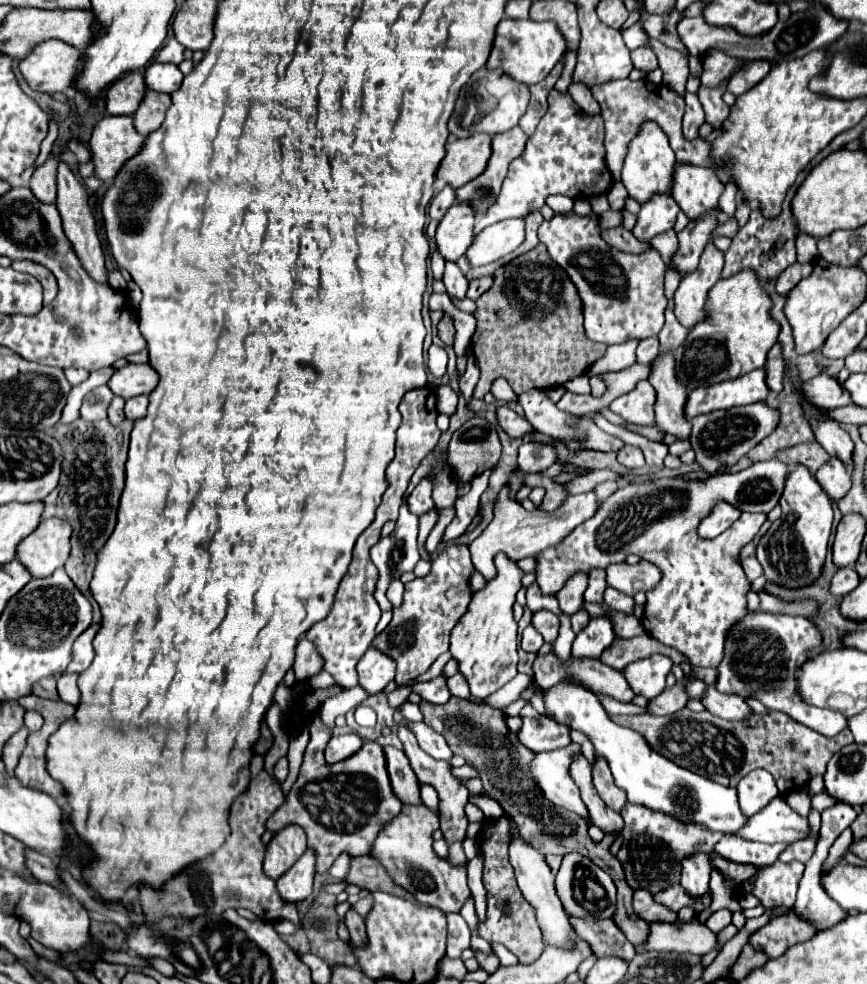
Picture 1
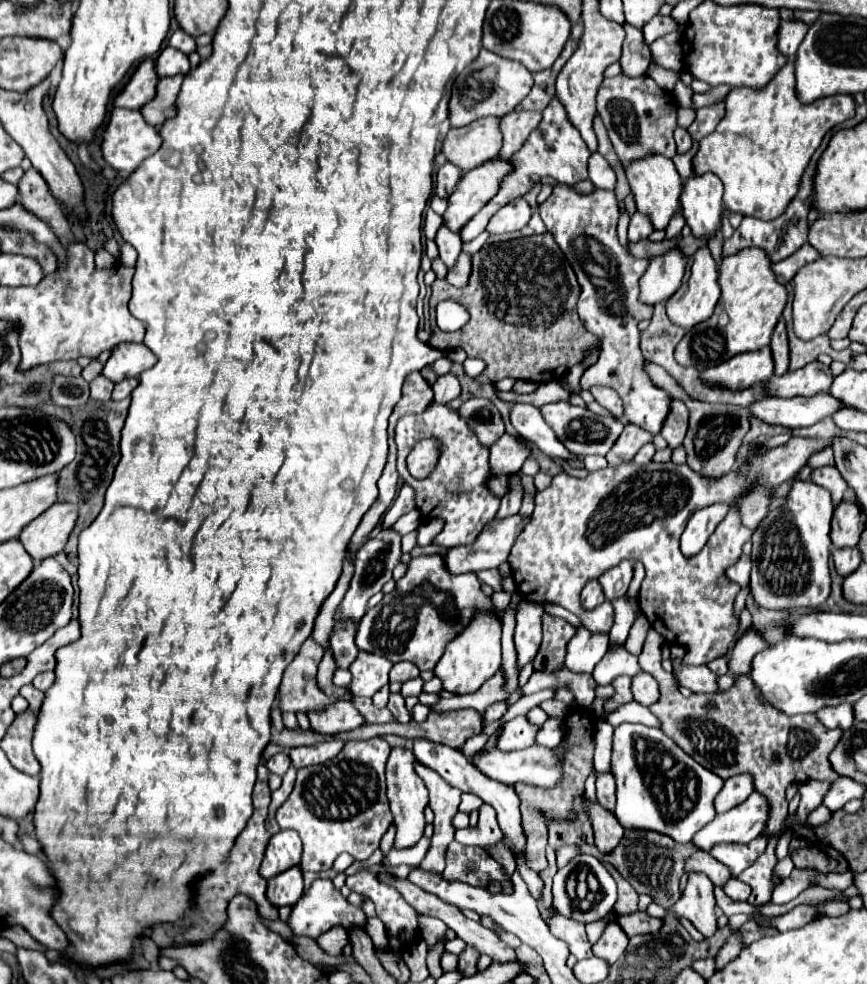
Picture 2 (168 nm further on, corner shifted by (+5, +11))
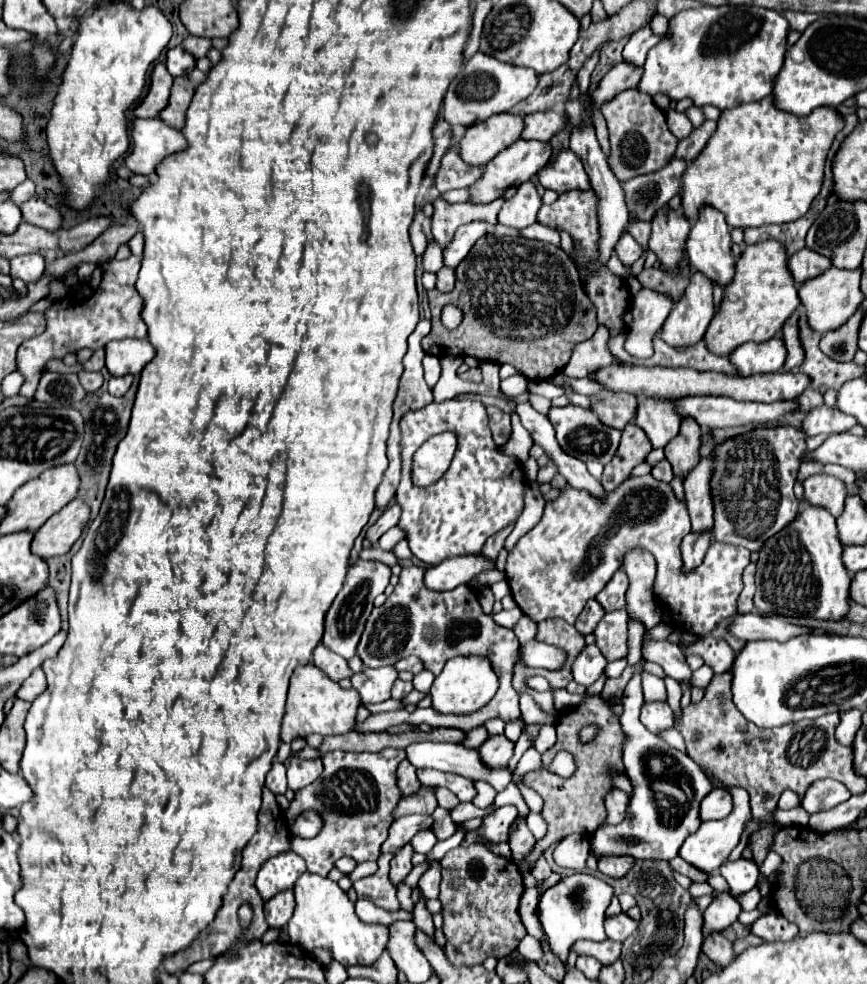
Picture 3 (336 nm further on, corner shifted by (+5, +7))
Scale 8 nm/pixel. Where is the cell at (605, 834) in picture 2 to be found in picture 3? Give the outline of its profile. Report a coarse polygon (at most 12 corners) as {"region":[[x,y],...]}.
{"region":[[602,856],[598,870],[606,876],[624,876],[632,856]]}

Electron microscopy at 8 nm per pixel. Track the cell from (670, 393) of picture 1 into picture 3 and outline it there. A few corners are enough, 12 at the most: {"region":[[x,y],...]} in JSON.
{"region":[[682,420],[664,448],[674,474],[686,476],[700,460],[702,428]]}

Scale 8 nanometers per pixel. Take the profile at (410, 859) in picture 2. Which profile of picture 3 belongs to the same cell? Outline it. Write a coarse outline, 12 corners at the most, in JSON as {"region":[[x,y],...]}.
{"region":[[360,862],[350,880],[370,876],[378,870],[376,862]]}

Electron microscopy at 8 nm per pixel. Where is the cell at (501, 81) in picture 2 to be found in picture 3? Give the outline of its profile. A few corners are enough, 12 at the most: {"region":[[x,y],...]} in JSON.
{"region":[[476,52],[442,116],[472,126],[508,112],[538,82],[530,68]]}

